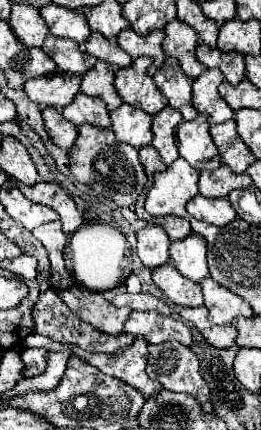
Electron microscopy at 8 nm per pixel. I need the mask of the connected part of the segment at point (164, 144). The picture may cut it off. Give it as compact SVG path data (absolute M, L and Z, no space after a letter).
M173 107L161 109L157 115L153 115L153 147L159 151L161 159L169 167L177 157L177 145L175 145L175 129L183 121L181 113Z

